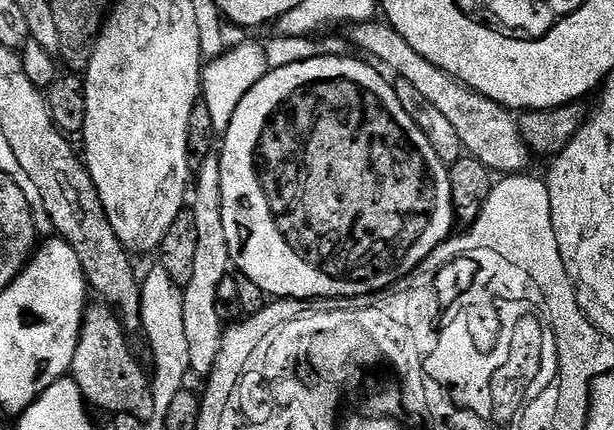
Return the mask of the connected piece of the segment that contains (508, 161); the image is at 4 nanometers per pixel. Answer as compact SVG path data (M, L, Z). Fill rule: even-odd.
M366 20L363 24L350 25L349 32L354 47L356 44L361 51L368 52L363 54L382 65L388 73L396 72L394 75L398 79L417 86L417 91L427 101L433 102L433 107L457 129L466 155L477 158L477 162L484 164L493 174L523 174L530 169L527 167L533 161L533 153L523 141L519 121L512 109L474 92L447 71L433 66L429 58L421 58L421 54L417 54L417 50L413 50L413 46L409 46L409 42L405 42L405 38L401 38L401 34L386 22Z

